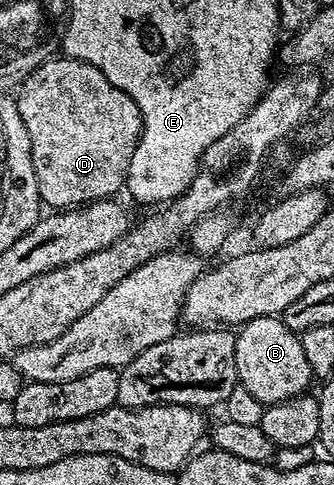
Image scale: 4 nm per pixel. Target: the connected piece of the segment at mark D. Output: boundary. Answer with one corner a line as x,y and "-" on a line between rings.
67,57
48,58
24,80
18,91
16,108
30,137
34,177
38,181
40,202
45,208
76,209
119,196
128,181
134,149
144,132
142,113
135,101
115,87
94,65

